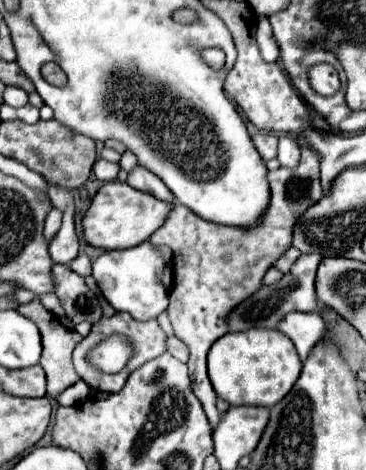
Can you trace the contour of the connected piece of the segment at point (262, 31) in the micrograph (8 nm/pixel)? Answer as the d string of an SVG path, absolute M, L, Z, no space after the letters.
M261 16L259 24L257 24L257 44L259 44L261 56L263 56L265 62L277 62L279 46L277 46L273 32L271 32L271 24L265 16Z

